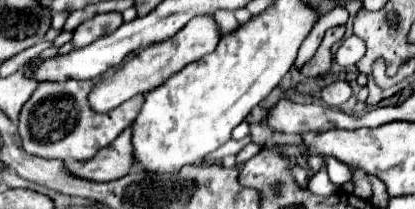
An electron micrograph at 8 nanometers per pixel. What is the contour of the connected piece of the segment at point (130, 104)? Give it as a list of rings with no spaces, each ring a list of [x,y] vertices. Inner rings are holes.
[[[68,80],[66,84],[38,84],[32,98],[24,104],[18,120],[18,132],[24,142],[24,150],[40,158],[58,158],[58,160],[90,160],[100,148],[108,146],[124,128],[130,126],[134,114],[138,114],[138,104],[142,96],[130,98],[118,108],[96,114],[90,112],[86,104],[86,92],[90,92],[96,80]]]

